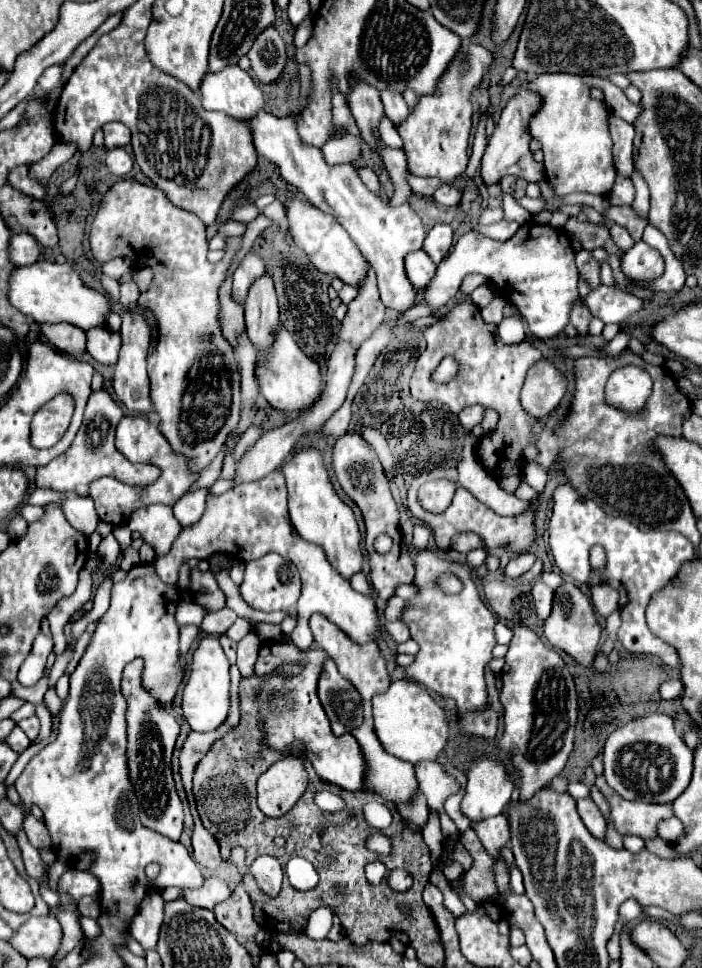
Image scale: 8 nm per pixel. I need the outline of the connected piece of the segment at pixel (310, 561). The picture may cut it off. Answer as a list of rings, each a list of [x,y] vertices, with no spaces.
[[[273,471],[271,475],[255,483],[245,483],[245,487],[235,487],[235,491],[227,491],[223,495],[211,495],[211,491],[207,491],[207,507],[201,521],[191,527],[185,527],[179,539],[173,543],[171,551],[165,557],[155,559],[153,563],[157,575],[161,575],[165,583],[177,587],[177,565],[181,565],[189,557],[207,559],[211,553],[225,553],[233,559],[247,563],[253,559],[261,559],[271,551],[279,553],[285,559],[291,559],[301,573],[303,593],[297,603],[301,619],[295,631],[289,635],[297,647],[311,647],[314,642],[309,627],[309,617],[313,613],[327,615],[337,627],[341,627],[357,643],[375,641],[375,631],[379,623],[375,603],[369,597],[351,589],[349,581],[343,579],[341,573],[337,573],[331,567],[321,545],[309,543],[301,535],[297,535],[297,531],[289,521],[287,489],[285,489],[285,479],[279,471]]]

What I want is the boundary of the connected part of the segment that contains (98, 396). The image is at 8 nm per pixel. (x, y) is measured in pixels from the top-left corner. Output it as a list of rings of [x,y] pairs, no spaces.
[[[105,389],[99,391],[99,393],[91,393],[87,409],[85,409],[83,425],[79,427],[79,431],[75,435],[75,441],[71,443],[71,447],[65,453],[55,457],[45,467],[37,469],[35,485],[49,487],[49,489],[59,491],[59,493],[87,495],[91,481],[95,481],[95,479],[99,479],[103,475],[113,475],[115,479],[119,479],[119,481],[123,481],[127,485],[143,485],[147,481],[155,481],[159,477],[157,467],[131,463],[115,449],[115,445],[113,445],[115,427],[117,427],[121,417],[123,417],[123,411],[119,409],[119,405],[111,399],[111,395]]]

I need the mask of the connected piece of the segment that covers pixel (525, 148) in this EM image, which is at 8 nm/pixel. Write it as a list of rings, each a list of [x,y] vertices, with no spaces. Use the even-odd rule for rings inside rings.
[[[519,87],[517,95],[507,101],[507,105],[501,111],[501,117],[495,125],[495,131],[487,143],[483,159],[481,159],[481,175],[483,175],[485,185],[499,183],[499,179],[506,174],[515,174],[528,182],[537,182],[545,176],[543,163],[535,163],[535,159],[531,159],[533,155],[529,149],[529,143],[531,143],[529,121],[539,111],[541,103],[543,103],[543,97],[525,87]]]

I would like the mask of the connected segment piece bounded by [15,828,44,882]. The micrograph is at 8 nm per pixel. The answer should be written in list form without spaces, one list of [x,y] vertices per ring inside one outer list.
[[[23,828],[16,833],[15,838],[21,849],[27,874],[41,882],[44,879],[44,863],[39,851],[30,844]]]

